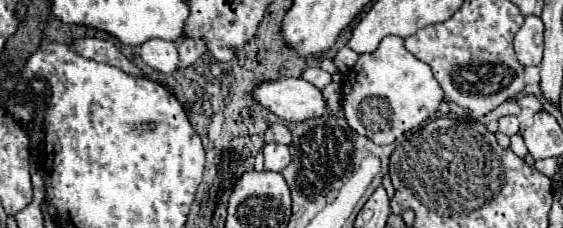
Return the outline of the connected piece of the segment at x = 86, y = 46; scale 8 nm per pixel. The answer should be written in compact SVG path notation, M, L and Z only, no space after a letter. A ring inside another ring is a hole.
M80 39L80 41L76 41L74 49L76 49L76 53L80 53L86 59L120 67L122 71L126 71L130 75L140 75L140 71L118 51L118 47L114 47L108 41L102 41L102 39Z

